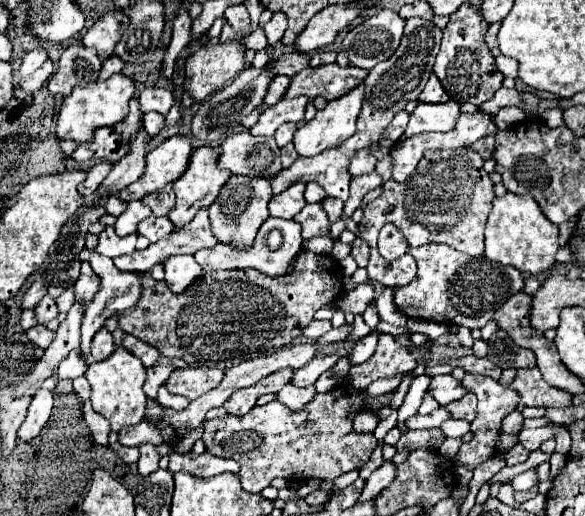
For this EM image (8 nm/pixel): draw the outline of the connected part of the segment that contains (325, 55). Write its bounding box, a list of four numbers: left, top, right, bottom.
[311,51,337,67]

